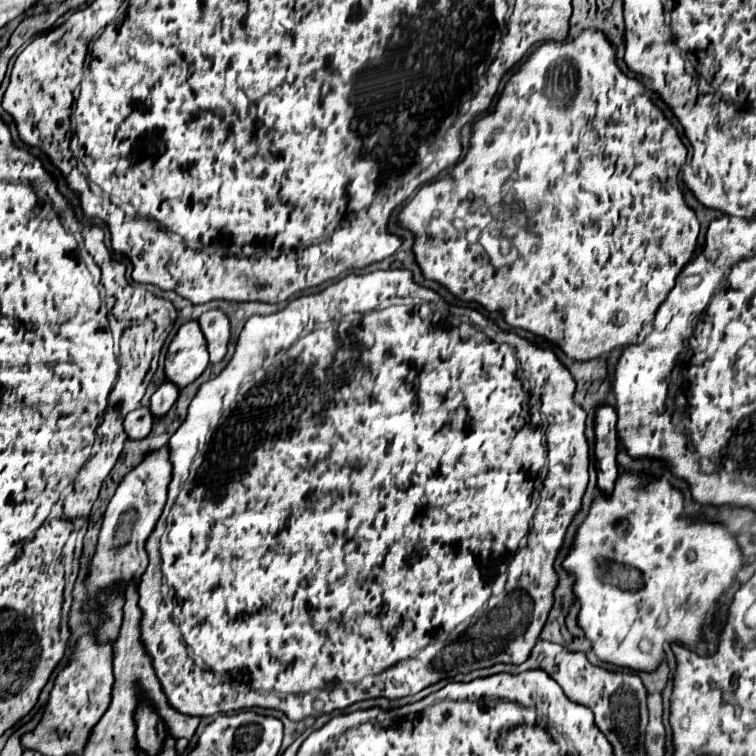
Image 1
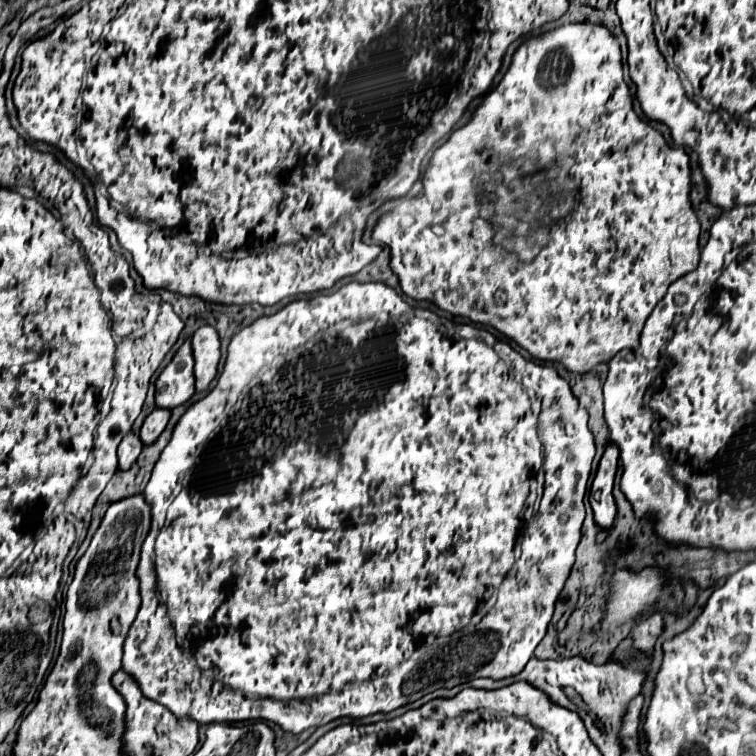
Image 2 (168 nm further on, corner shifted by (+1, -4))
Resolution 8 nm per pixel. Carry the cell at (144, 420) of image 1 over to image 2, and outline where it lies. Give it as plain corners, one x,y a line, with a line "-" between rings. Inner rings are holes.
127,433
127,435
123,437
119,449
117,449
117,459
119,459
117,469
119,469
119,471
127,471
127,469
131,469
133,463
137,461
141,449
143,449
143,445
139,443
137,433

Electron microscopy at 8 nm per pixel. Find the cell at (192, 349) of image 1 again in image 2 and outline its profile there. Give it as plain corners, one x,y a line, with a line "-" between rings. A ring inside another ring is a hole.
185,341
175,353
173,361
161,371
155,381
155,407
175,409
193,397
193,361
191,343

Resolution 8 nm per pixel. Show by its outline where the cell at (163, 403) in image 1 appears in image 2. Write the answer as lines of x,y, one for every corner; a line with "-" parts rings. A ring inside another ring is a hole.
155,409
151,415
147,415
147,419
145,419
145,423
143,423
141,431
139,431
139,439
141,439
143,447
155,443
155,439
165,429
169,417
171,417
171,411
167,411
167,409

